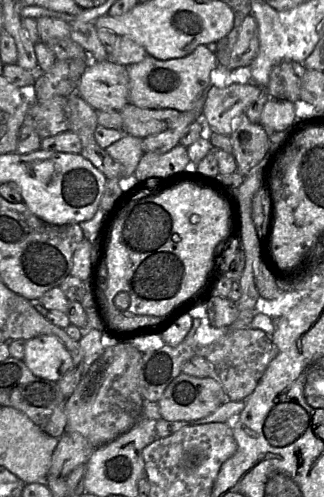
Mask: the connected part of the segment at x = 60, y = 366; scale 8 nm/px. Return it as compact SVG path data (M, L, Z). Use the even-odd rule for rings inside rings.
M45 334L26 341L23 361L35 376L53 382L73 365L71 354L59 338Z

